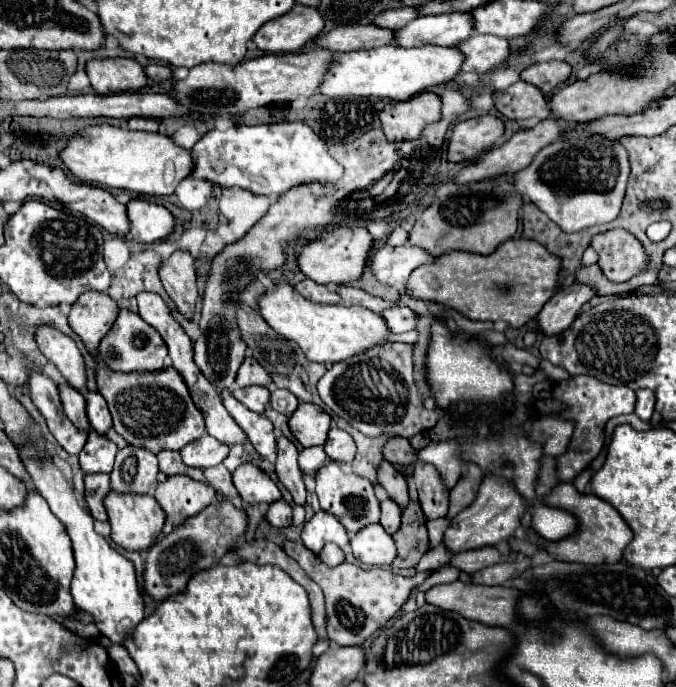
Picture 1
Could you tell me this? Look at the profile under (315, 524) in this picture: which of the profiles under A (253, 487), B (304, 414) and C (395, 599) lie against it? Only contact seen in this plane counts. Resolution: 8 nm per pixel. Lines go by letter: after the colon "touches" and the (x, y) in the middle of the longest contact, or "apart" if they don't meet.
A: apart
B: apart
C: touches (307, 547)

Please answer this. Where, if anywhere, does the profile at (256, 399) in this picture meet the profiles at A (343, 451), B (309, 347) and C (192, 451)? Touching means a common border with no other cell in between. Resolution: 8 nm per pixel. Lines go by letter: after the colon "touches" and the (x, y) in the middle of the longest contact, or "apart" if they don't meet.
A: apart
B: apart
C: apart

